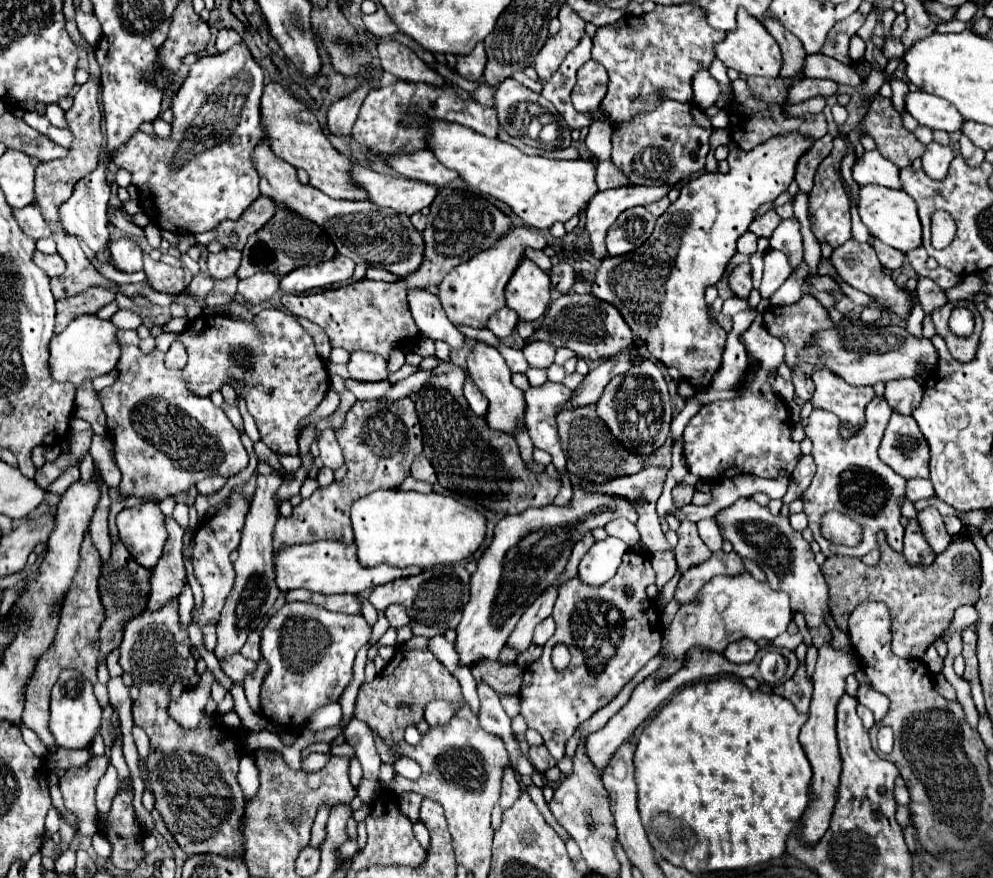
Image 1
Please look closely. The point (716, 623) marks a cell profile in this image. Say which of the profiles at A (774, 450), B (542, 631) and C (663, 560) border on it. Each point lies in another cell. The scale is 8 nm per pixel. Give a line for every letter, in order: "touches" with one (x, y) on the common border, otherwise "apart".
A: apart
B: apart
C: apart

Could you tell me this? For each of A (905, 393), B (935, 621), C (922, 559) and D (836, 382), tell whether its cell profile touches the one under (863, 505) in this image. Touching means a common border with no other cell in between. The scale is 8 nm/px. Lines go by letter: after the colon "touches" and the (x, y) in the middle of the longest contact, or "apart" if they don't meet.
A: touches (887, 403)
B: touches (887, 542)
C: touches (903, 539)
D: touches (838, 422)

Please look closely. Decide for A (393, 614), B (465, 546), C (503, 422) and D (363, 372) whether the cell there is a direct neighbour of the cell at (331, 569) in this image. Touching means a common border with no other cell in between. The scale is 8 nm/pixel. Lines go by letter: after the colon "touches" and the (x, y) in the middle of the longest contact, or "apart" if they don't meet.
A: apart
B: touches (381, 563)
C: apart
D: apart

